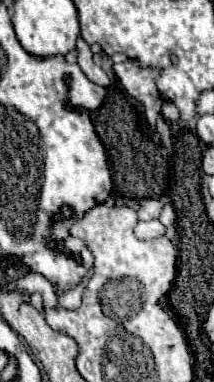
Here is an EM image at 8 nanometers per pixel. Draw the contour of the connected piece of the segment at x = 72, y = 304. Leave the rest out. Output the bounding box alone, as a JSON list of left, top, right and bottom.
[57,268,94,310]

